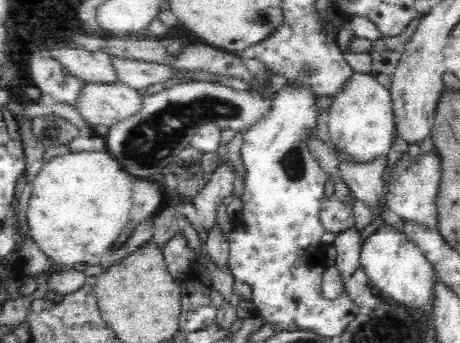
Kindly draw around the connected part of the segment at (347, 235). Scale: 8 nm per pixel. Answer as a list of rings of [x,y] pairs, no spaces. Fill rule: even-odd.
[[[355,228],[342,232],[340,236],[336,236],[331,244],[337,251],[335,264],[338,272],[340,272],[342,282],[345,282],[344,286],[354,272],[360,269],[361,244],[360,233],[356,232]]]

